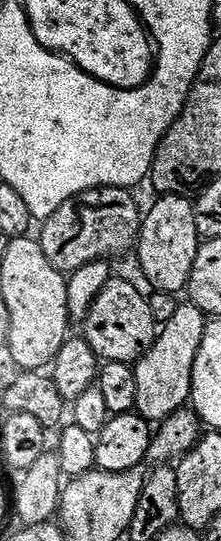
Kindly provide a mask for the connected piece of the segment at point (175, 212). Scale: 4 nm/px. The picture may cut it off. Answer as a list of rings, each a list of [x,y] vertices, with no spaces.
[[[179,192],[164,193],[157,198],[159,200],[149,214],[144,215],[144,225],[140,227],[137,244],[140,246],[141,270],[154,287],[153,290],[171,296],[186,289],[201,245],[194,203],[192,199],[189,200],[181,195],[182,193]]]

